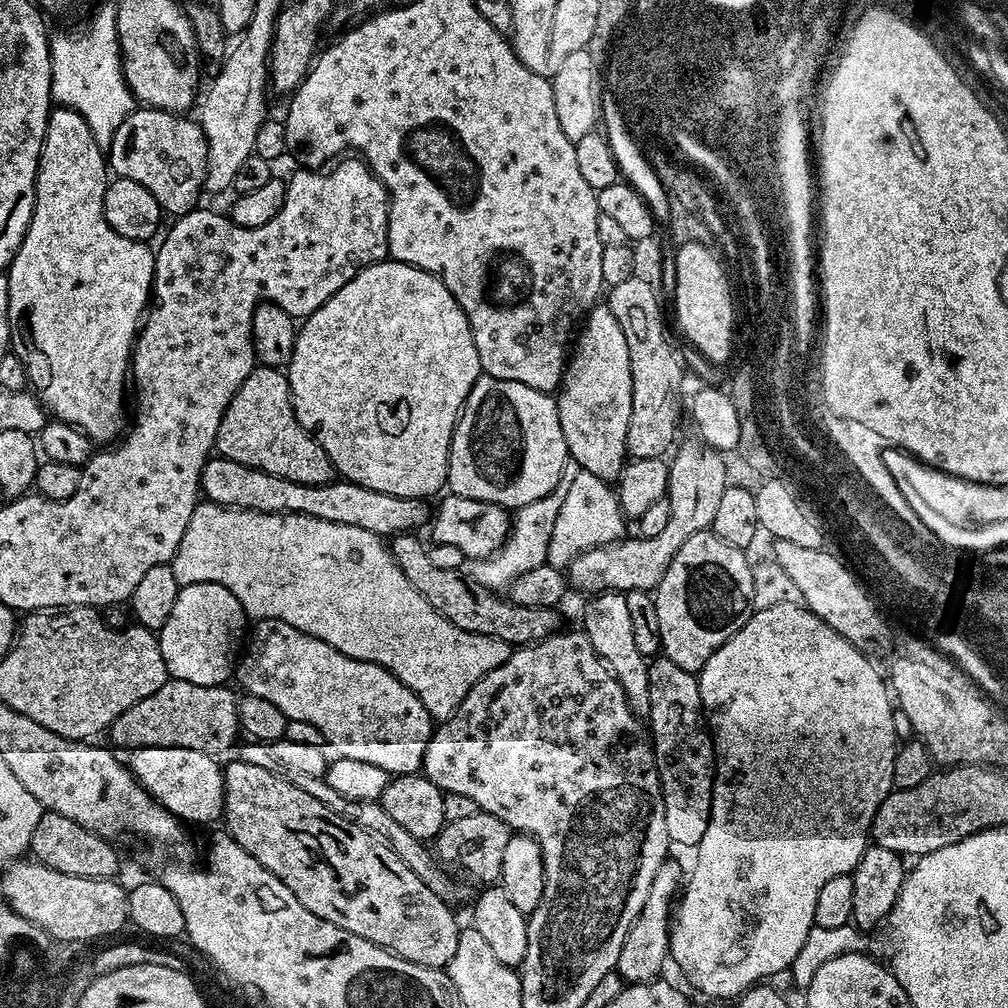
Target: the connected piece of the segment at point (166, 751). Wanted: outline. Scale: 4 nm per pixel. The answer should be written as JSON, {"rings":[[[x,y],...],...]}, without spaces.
{"rings":[[[134,748],[127,753],[126,767],[130,769],[137,782],[151,794],[157,802],[182,822],[192,824],[212,824],[224,814],[224,769],[217,757],[202,750],[185,748]]]}

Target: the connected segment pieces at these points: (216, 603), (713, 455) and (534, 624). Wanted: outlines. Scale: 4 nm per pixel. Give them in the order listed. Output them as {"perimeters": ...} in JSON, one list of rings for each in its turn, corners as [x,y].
{"perimeters":[[[[217,584],[183,585],[174,602],[174,610],[170,610],[170,618],[166,618],[166,622],[158,630],[162,658],[168,667],[169,677],[182,682],[194,682],[194,686],[227,685],[228,676],[230,680],[238,664],[237,653],[241,651],[246,640],[244,623],[246,623],[246,617],[242,610],[242,602],[238,602],[238,598],[234,598],[234,594],[230,594],[230,590],[226,590],[226,586]]],[[[681,443],[675,449],[668,466],[668,495],[670,522],[666,522],[662,534],[654,538],[623,538],[612,544],[598,545],[578,554],[566,569],[566,580],[580,592],[652,592],[660,584],[662,574],[670,566],[674,554],[690,538],[699,532],[711,529],[714,514],[722,503],[722,494],[728,489],[730,477],[724,465],[725,457],[709,444]]],[[[401,534],[391,537],[390,551],[394,562],[406,574],[410,586],[434,606],[442,618],[446,618],[456,628],[470,634],[489,636],[506,642],[510,646],[536,644],[547,636],[557,635],[561,631],[559,611],[556,608],[536,608],[533,604],[511,604],[503,595],[489,590],[483,584],[471,579],[463,580],[457,570],[441,570],[430,562],[428,548],[416,534]]]]}

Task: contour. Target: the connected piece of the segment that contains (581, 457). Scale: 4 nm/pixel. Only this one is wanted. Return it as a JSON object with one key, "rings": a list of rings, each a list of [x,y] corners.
{"rings":[[[607,306],[593,308],[583,321],[582,327],[575,337],[570,359],[564,365],[564,378],[560,381],[555,401],[569,457],[573,461],[577,460],[575,463],[581,469],[596,474],[604,481],[619,481],[620,472],[624,468],[628,456],[632,379],[630,378],[630,354],[626,350],[626,334],[622,334],[622,326],[618,326],[618,318],[614,318],[614,314]]]}

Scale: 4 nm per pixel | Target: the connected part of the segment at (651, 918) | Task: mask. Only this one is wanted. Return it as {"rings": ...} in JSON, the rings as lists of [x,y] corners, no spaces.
{"rings":[[[675,858],[663,860],[654,874],[654,880],[650,882],[650,894],[646,894],[646,902],[642,902],[642,910],[638,910],[638,918],[628,928],[626,942],[622,942],[622,950],[618,954],[618,962],[614,971],[620,975],[628,984],[648,984],[661,975],[660,972],[670,960],[668,951],[668,938],[670,935],[670,923],[674,918],[674,901],[682,888],[682,881],[685,879],[686,872],[680,869],[680,864]]]}

